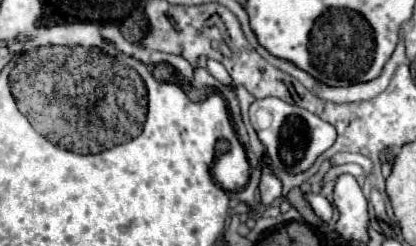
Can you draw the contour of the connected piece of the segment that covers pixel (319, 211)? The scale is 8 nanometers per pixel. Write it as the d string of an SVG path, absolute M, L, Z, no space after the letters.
M312 194L312 196L308 198L308 202L310 202L312 210L316 212L316 216L318 216L320 220L330 222L330 218L332 218L332 206L330 206L330 202L328 202L324 196L320 196L320 194Z

